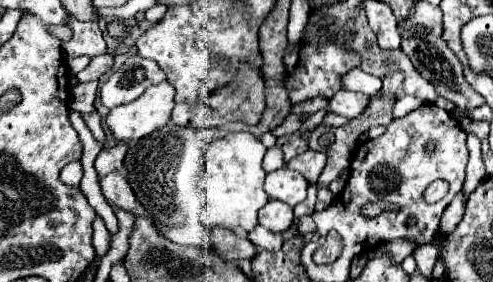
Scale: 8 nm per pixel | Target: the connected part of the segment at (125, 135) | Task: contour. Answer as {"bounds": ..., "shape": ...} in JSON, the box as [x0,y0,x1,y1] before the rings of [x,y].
{"bounds":[105,81,175,143],"shape":[[[167,81],[153,85],[145,89],[137,101],[111,109],[105,119],[107,127],[117,141],[135,143],[169,123],[171,111],[175,107],[173,97],[175,89]]]}

